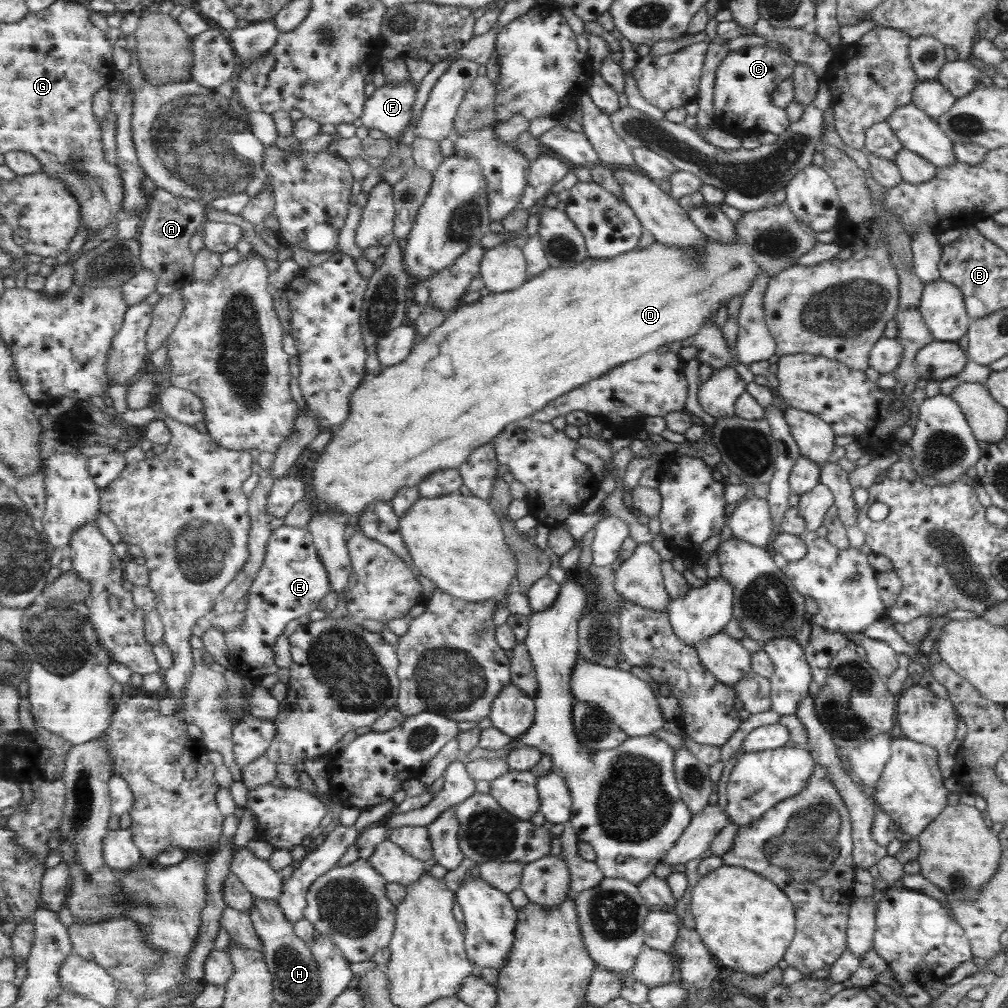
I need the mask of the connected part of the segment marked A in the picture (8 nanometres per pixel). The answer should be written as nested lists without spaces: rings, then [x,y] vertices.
[[[157,188],[152,194],[150,209],[137,239],[142,244],[142,260],[145,268],[158,278],[157,291],[162,298],[183,289],[196,280],[194,276],[197,255],[190,250],[190,242],[206,218],[205,204],[192,198],[184,198],[166,189]]]

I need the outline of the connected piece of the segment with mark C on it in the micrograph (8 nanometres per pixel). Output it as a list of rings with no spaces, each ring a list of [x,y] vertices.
[[[768,46],[742,47],[722,59],[715,72],[713,111],[716,127],[743,138],[749,134],[772,132],[780,136],[790,126],[785,109],[775,106],[772,93],[780,82],[790,78],[795,60],[786,52]]]

